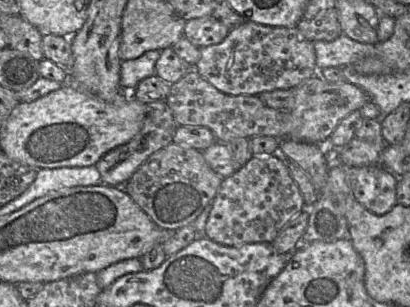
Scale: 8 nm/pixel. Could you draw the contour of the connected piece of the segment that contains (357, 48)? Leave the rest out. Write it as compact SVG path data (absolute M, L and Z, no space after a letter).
M343 32L332 41L313 41L317 69L343 67L374 53L374 44L355 41Z

